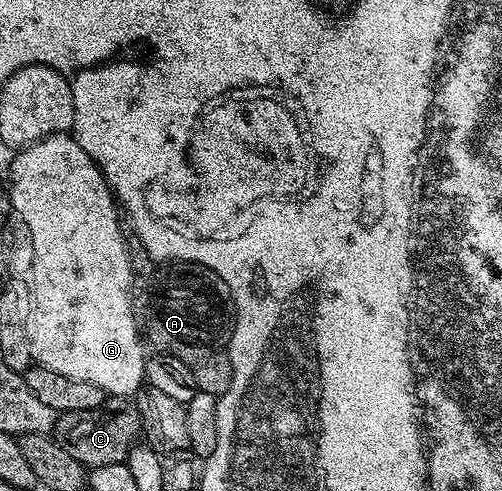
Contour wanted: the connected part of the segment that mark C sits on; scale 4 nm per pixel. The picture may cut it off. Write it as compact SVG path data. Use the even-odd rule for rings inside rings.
M132 404L105 405L99 410L66 412L56 419L55 437L67 445L70 456L86 468L106 464L127 463L128 454L134 443L141 437L140 417Z

